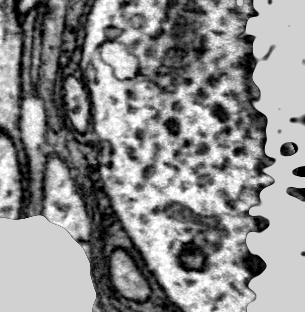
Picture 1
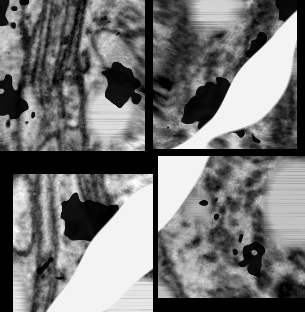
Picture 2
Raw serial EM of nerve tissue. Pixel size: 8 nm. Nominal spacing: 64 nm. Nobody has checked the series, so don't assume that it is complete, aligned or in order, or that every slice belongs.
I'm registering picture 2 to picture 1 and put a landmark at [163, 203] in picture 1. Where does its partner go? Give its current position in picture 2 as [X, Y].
[206, 228]

